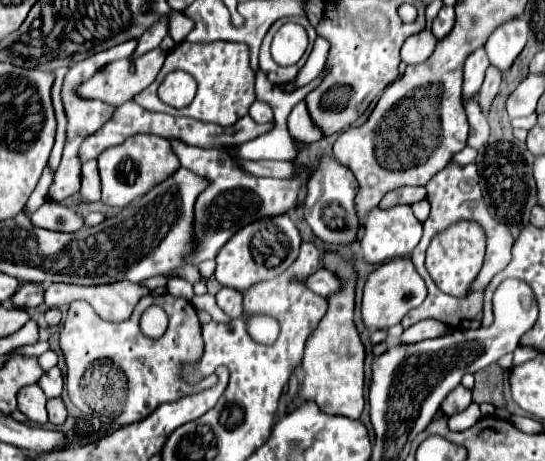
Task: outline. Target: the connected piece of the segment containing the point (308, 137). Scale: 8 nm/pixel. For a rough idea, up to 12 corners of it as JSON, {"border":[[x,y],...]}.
{"border":[[304,101],[294,105],[288,131],[296,141],[314,143],[322,133],[310,123]]}

